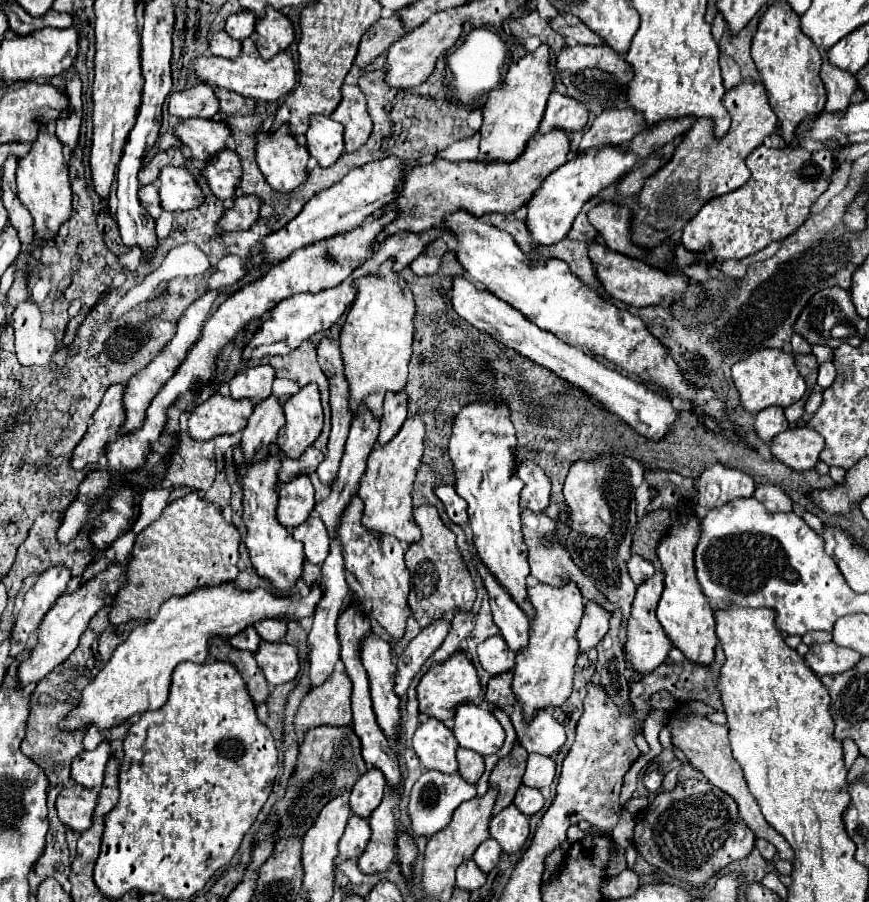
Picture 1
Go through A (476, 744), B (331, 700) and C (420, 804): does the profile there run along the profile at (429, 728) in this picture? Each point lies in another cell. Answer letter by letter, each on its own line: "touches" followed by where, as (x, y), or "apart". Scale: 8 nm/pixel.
A: touches (455, 738)
B: apart
C: touches (440, 771)

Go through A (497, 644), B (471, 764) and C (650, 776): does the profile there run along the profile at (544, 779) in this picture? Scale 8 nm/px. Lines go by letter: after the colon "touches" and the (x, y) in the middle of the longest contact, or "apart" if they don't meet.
A: apart
B: apart
C: apart

